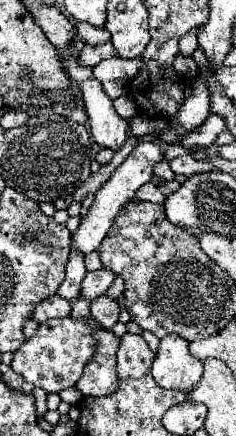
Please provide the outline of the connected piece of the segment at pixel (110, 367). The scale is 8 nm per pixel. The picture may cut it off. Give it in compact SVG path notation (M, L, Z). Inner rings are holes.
M98 330L94 334L96 352L84 368L82 378L74 384L74 388L82 396L110 396L118 388L118 374L116 374L116 352L120 338L112 332Z

